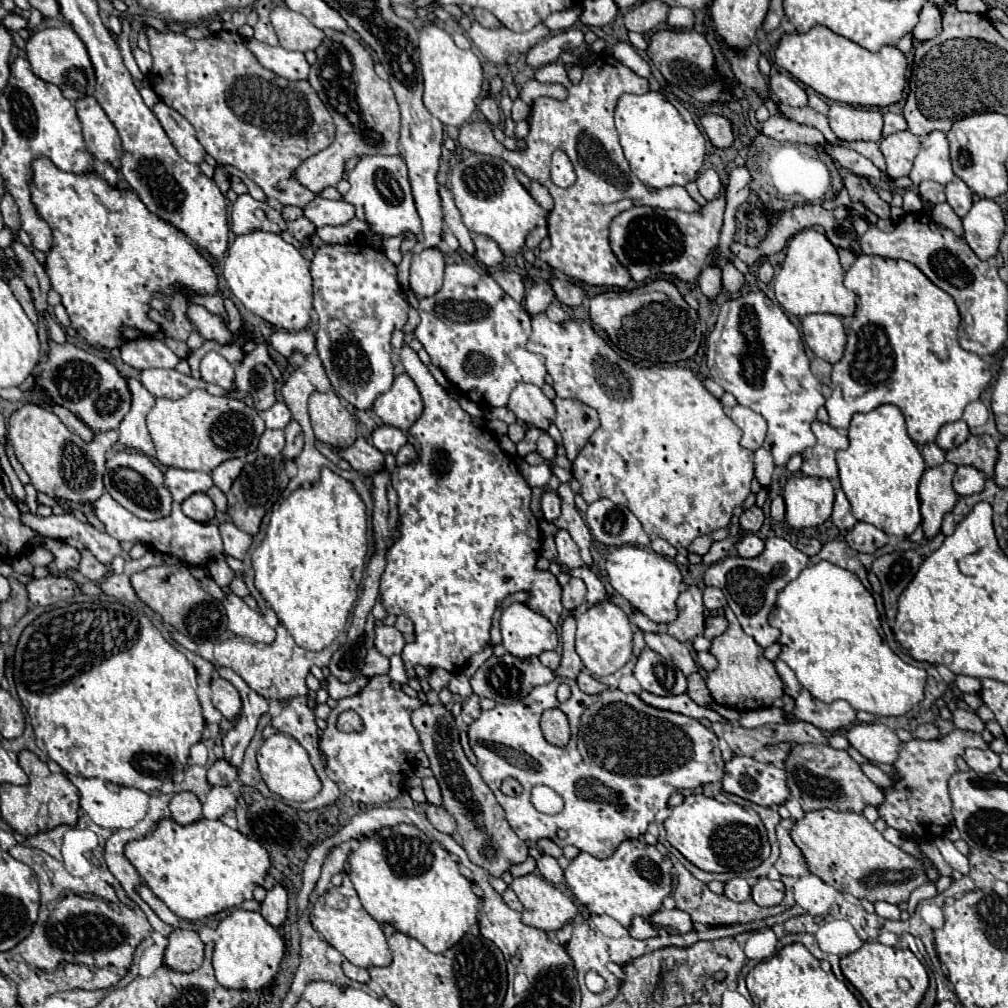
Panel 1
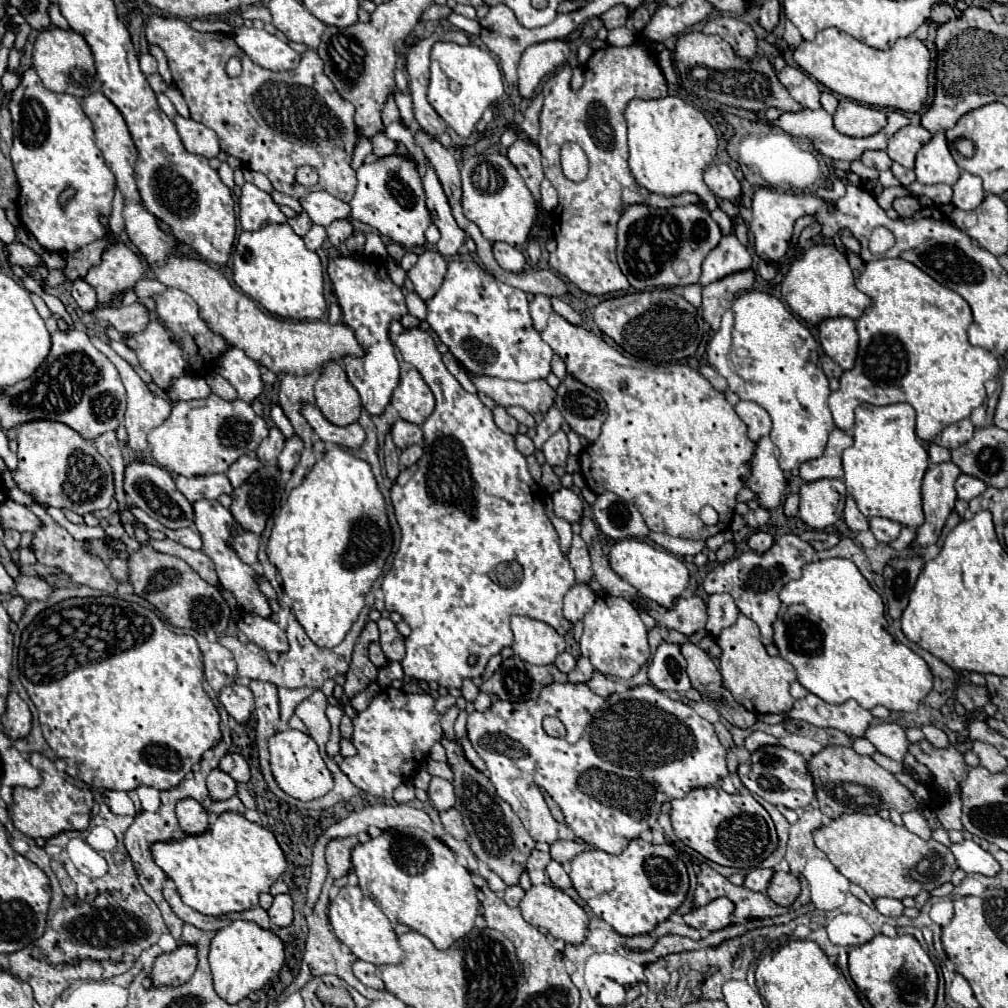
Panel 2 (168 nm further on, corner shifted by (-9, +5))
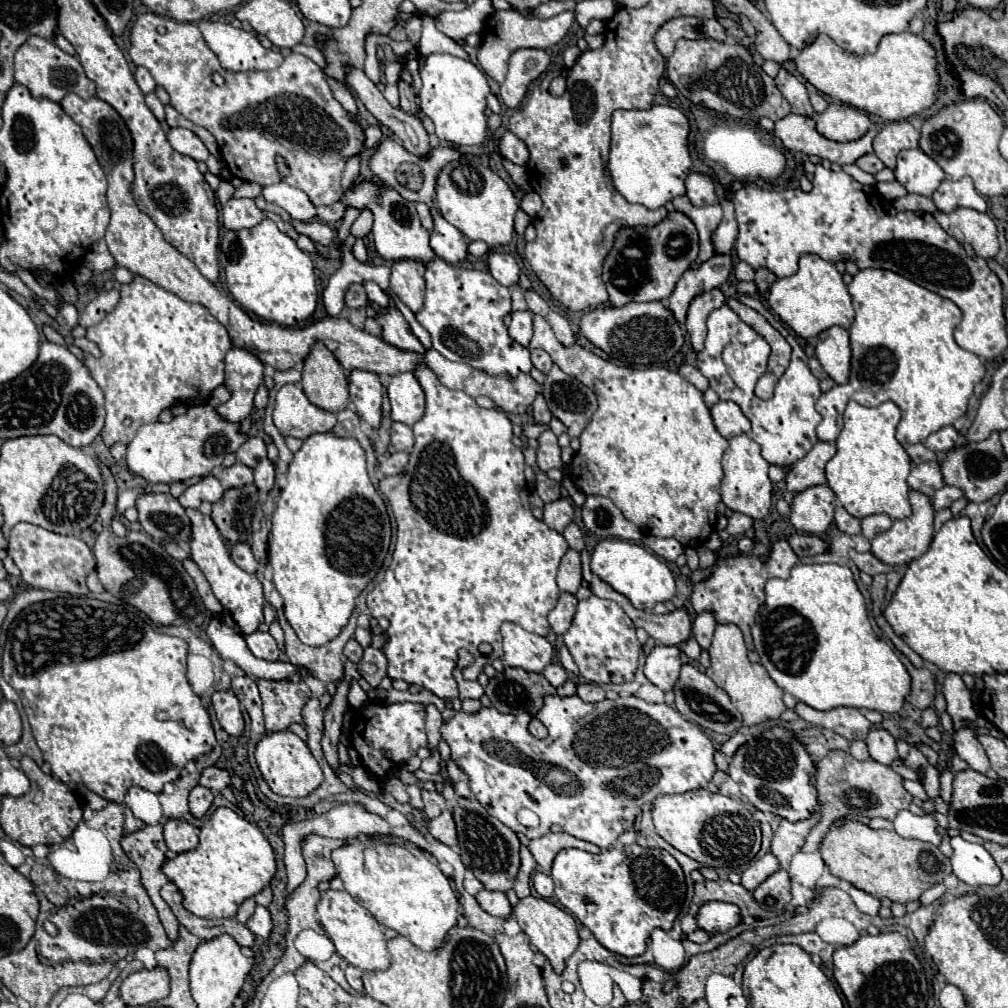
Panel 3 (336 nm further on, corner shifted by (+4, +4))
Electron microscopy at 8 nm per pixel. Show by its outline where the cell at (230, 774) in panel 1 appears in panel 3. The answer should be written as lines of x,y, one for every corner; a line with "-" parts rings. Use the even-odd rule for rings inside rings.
198,784
198,786
190,792
190,812
192,812
196,818
204,816
204,814
208,812
212,800
214,800
214,792
208,790
206,786
200,786
200,784

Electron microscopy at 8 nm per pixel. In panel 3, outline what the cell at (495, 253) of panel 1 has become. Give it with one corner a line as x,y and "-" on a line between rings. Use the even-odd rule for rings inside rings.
490,252
488,254
488,270
502,286
514,286
518,282
518,264
510,254

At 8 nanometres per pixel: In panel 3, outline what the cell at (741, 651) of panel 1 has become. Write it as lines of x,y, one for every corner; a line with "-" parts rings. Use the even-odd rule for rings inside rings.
718,624
712,644
708,648
710,652
710,668
706,674
730,696
732,704
740,710
744,718
744,726
756,726
756,724
766,724
770,720
778,720
780,714
786,710
782,702
782,690
772,682
770,674
764,670
760,664
752,664
748,660
748,650
744,644
744,638
740,634
738,626
732,624

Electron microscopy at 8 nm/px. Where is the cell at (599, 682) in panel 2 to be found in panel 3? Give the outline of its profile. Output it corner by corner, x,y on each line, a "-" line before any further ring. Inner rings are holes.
584,682
584,684
578,684
578,696
584,700
584,702
600,702
604,700
604,690
598,686
598,684
590,684
590,682

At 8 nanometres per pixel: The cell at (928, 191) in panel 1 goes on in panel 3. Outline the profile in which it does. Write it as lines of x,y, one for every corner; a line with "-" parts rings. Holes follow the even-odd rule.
878,182
876,188
888,200
894,200
894,198
900,198
900,196
908,194
908,190
904,190
904,186
900,186
900,182

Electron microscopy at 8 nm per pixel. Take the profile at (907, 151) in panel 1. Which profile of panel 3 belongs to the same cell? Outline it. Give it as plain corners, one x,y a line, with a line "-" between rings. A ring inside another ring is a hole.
888,122
874,138
874,152
888,168
894,170
898,152
906,148
918,148
918,140
920,132
910,122

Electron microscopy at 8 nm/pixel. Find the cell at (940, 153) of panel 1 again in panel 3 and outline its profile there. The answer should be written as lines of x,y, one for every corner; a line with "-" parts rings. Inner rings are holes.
920,148
902,150
898,154
898,166
894,174
908,192
922,196
932,196
944,180
944,170

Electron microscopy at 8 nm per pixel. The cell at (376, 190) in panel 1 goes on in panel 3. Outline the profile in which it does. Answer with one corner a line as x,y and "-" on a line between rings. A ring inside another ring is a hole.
360,178
356,184
352,184
340,198
340,202
334,202
332,206
318,206
318,218
322,222
340,222
346,214
348,208
356,208
356,210
370,210
374,214
374,228
372,228
372,236
374,236
374,246
378,250
378,254
390,262
396,260
422,260
424,264
430,262
434,258
434,252
428,244
430,234
422,228
418,212
416,212
416,204
408,202
406,198
400,198
400,194
396,194
396,190
392,190
388,184
378,186
374,180
370,178

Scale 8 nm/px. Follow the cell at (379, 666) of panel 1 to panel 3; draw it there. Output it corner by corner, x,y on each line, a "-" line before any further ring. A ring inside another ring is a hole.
352,638
352,640
348,640
348,644
346,644
346,648
344,648
344,654
346,654
352,662
360,662
360,660
362,660
362,646

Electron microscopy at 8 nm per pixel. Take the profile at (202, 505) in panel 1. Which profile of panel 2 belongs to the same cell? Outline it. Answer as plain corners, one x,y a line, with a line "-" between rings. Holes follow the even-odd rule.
197,501
197,505
193,505
193,509
195,509
195,527
203,541
201,551
215,563
221,585
233,593
233,597
237,599
243,613
253,613
253,615
269,619
273,611
269,607
267,597
259,591
259,583
257,583
259,573
255,573
247,563
243,563
239,559
239,555
229,547
231,527
233,527
233,515
229,513
229,509
225,509
219,501

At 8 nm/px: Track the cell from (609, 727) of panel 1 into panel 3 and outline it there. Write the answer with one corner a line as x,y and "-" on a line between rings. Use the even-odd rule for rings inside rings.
544,696
544,706
536,718
548,728
546,740
536,740
528,734
530,714
502,714
494,706
474,714
456,712
454,718
442,726
442,738
450,744
456,764
468,774
474,798
490,816
504,822
510,830
526,834
530,840
546,836
548,828
558,824
566,834
606,850
622,832
634,826
642,814
642,804
664,794
684,794
706,788
716,772
712,740
668,704
650,704
638,696
628,696
592,704
590,712
582,714
582,700
578,696
-
520,808
534,810
540,826
522,828
516,820

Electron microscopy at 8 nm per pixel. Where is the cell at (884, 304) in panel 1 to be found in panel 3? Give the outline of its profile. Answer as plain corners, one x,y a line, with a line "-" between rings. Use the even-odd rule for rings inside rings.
866,268
858,270
858,274
848,284
848,292
854,300
856,318
850,326
850,346
852,346
852,368
850,380
846,384
836,384
832,390
824,392
818,402
816,410
822,414
822,422
816,428
820,440
834,442
842,430
842,412
848,400
856,400
858,404
878,406
886,400
892,400
902,410
900,428
896,438
902,446
918,444
928,438
928,434
952,424
956,418
966,414
968,400
974,392
974,386
984,378
986,368
980,358
964,348
960,348
954,340
954,328
960,324
960,308
948,300
940,298
938,294
914,284
912,280
880,268

